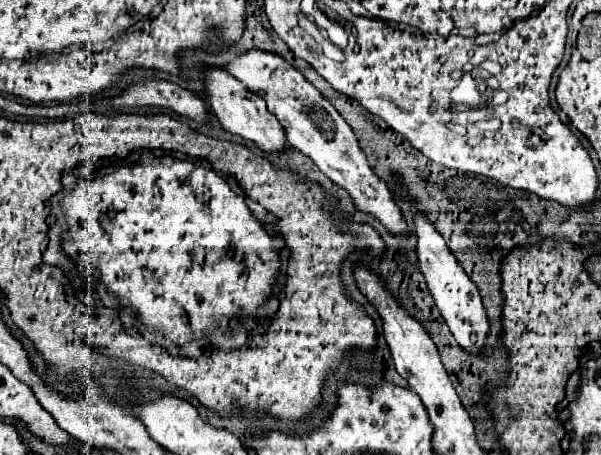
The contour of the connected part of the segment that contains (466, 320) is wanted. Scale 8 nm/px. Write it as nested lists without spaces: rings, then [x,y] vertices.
[[[418,209],[412,211],[412,215],[414,215],[416,241],[418,241],[416,257],[420,263],[420,271],[426,279],[428,291],[432,293],[434,303],[440,309],[446,325],[450,327],[452,335],[456,337],[456,341],[468,351],[478,351],[484,345],[484,337],[488,333],[488,317],[486,317],[486,311],[482,307],[480,293],[478,293],[476,285],[472,283],[472,279],[462,269],[462,265],[458,263],[458,259],[448,249],[444,237],[436,231],[434,223],[428,219],[428,215],[424,211],[418,211]]]

